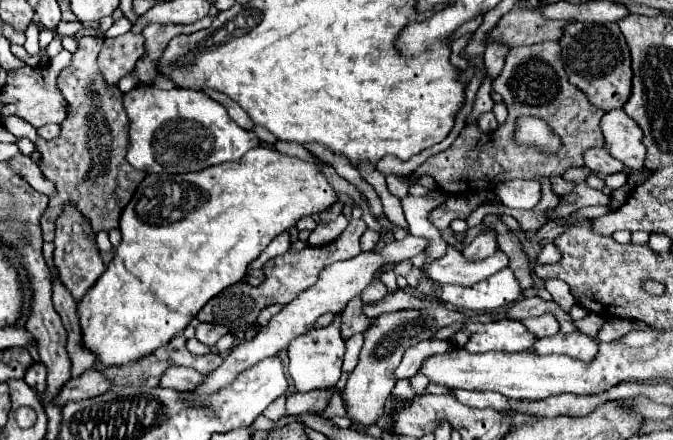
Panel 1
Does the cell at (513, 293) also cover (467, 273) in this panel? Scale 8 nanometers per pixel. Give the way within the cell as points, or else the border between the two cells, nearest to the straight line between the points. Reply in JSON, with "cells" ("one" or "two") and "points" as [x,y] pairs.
{"cells":"two","points":[[431,280],[437,281],[439,284],[469,287],[484,279],[488,279],[494,273],[498,273],[498,271],[508,266]]}

